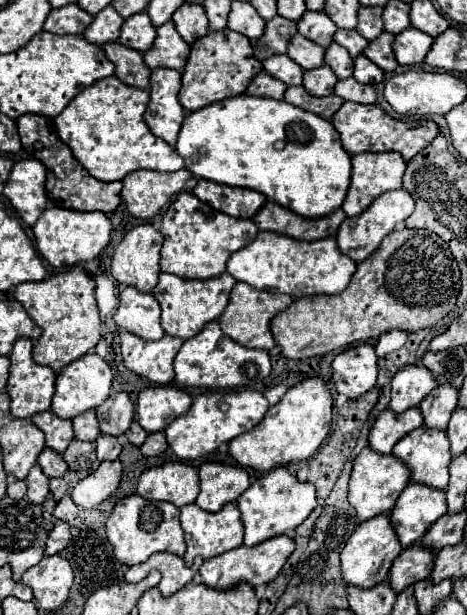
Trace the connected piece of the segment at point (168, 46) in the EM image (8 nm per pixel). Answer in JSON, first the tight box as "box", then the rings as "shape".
{"box":[144,21,190,71],"shape":[[[168,21],[158,27],[154,45],[144,53],[144,63],[150,69],[168,67],[168,69],[182,71],[188,53],[190,53],[190,45],[186,45],[184,39],[178,35],[174,23]]]}

